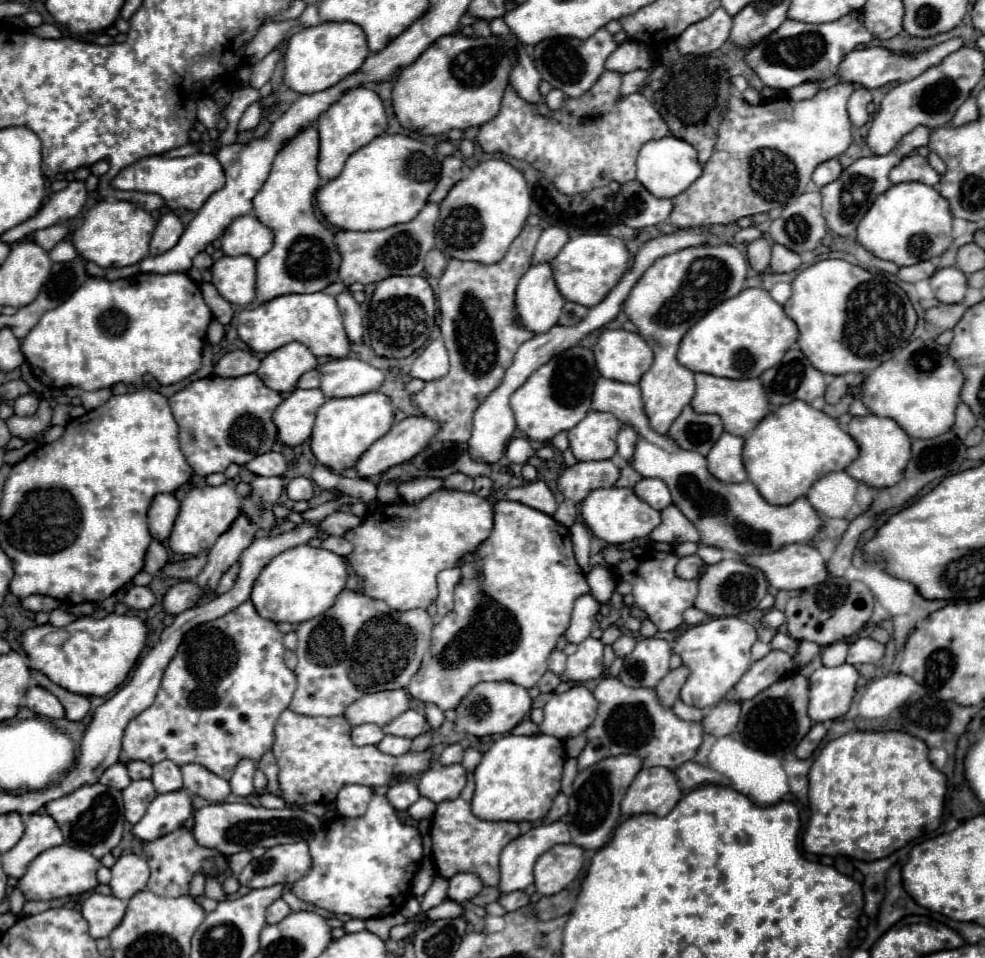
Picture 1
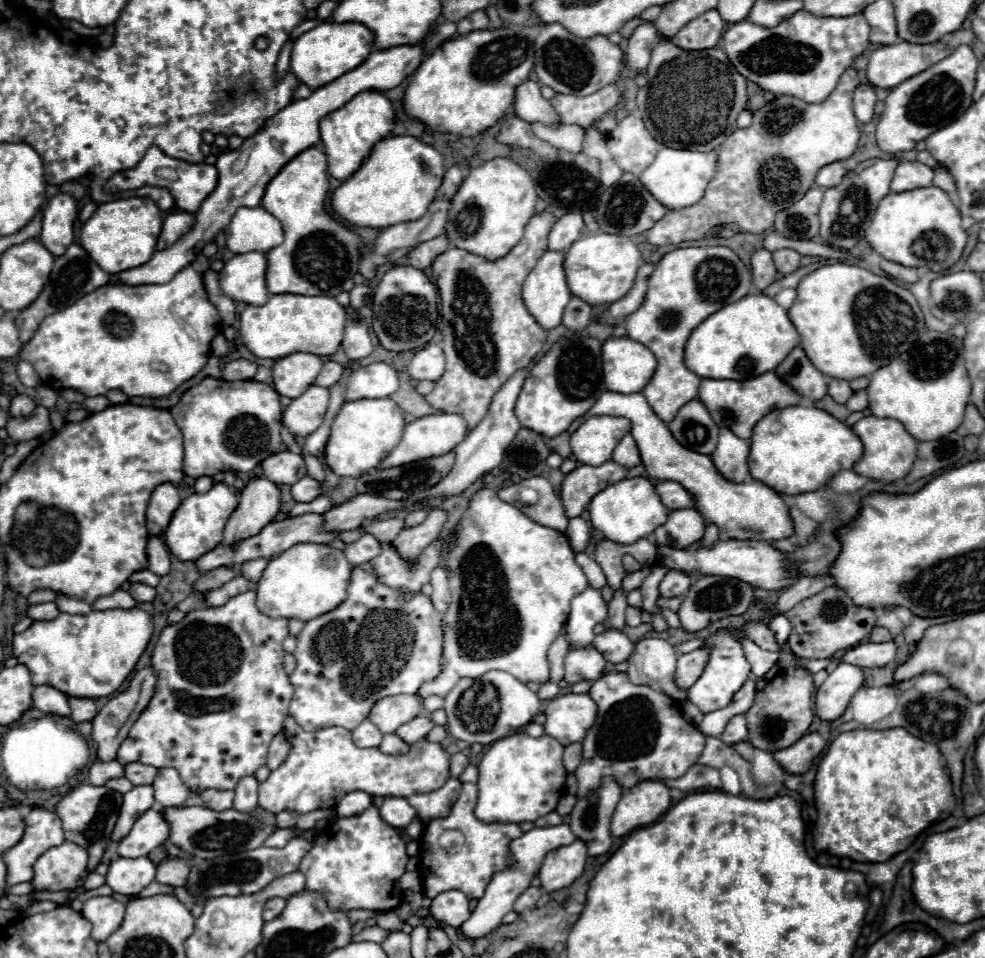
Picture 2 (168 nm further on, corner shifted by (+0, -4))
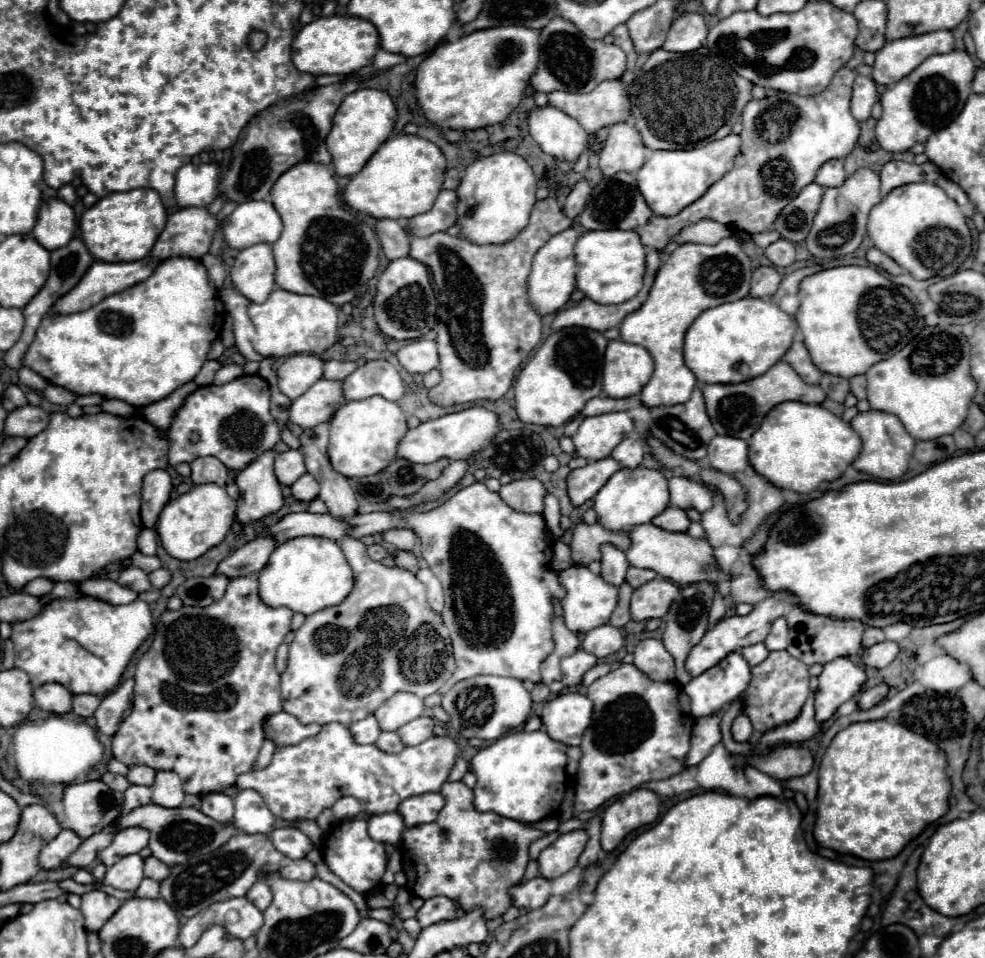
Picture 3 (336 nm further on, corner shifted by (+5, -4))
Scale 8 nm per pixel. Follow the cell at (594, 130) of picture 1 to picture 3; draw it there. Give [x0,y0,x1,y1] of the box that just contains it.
[599,122,645,176]

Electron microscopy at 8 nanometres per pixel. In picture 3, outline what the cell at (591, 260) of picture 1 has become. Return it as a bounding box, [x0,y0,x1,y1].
[575,232,645,304]

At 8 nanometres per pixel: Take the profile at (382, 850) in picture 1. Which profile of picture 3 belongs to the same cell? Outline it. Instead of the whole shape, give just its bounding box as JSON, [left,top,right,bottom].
[323,818,387,894]

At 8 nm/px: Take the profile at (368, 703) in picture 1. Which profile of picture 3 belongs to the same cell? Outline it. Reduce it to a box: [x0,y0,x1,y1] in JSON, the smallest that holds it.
[375,692,423,730]

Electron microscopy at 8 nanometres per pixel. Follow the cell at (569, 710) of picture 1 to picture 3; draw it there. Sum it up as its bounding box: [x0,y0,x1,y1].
[541,692,593,746]

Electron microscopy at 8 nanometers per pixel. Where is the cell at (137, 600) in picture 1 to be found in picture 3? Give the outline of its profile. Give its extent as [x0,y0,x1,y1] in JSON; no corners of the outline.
[117,566,153,594]

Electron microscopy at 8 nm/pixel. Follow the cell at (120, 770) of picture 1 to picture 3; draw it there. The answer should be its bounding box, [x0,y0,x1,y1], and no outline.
[101,772,131,792]

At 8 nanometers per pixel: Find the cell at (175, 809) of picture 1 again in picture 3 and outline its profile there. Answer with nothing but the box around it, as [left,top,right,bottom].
[99,828,149,866]

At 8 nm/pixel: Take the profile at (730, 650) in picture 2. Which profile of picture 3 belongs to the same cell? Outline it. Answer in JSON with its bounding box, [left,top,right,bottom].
[683,652,751,718]

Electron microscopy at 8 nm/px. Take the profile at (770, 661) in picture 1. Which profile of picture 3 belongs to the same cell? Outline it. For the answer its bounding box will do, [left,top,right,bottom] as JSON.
[687,712,723,766]

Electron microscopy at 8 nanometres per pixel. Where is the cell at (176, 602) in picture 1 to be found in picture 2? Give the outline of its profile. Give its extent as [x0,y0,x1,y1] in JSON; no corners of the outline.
[194,566,242,592]

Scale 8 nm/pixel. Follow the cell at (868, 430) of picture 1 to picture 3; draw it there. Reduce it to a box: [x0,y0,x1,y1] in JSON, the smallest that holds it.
[851,410,915,480]

